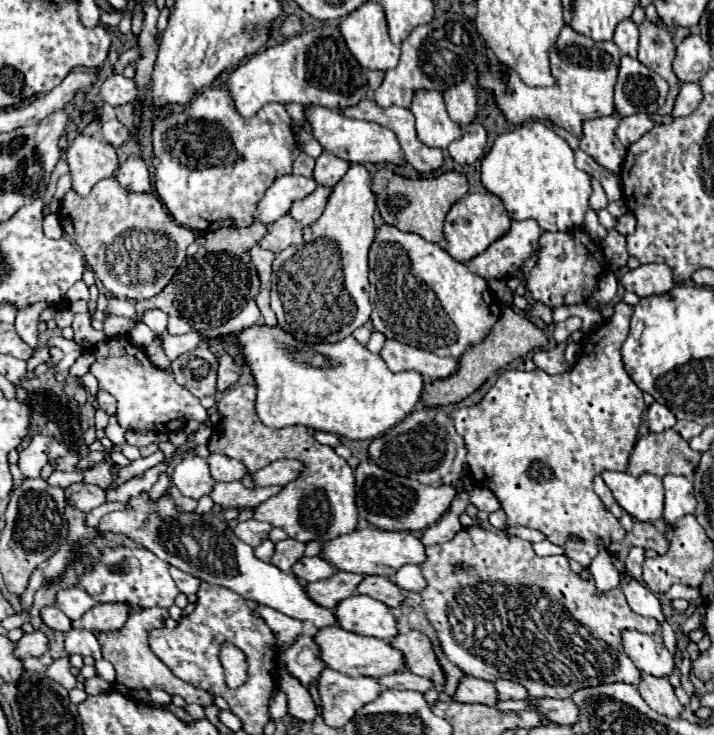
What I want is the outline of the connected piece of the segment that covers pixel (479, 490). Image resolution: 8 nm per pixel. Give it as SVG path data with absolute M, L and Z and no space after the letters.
M476 486L470 494L470 502L478 508L478 510L484 510L484 512L496 512L500 510L500 502L496 500L496 496L492 494L490 488L486 486Z

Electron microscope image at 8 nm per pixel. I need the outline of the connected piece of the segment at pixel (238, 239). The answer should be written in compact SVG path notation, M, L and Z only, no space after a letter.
M254 222L246 228L220 228L208 232L204 236L204 244L200 250L190 258L184 260L170 284L150 300L136 302L137 320L111 315L104 321L106 337L113 338L117 335L126 335L129 330L142 318L146 310L158 308L170 316L184 318L190 322L192 328L216 328L226 320L234 318L248 300L252 300L260 290L260 280L256 268L250 260L250 248L262 240L266 234L266 224Z

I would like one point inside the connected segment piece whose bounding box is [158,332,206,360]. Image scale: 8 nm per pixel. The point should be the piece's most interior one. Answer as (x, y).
(173, 346)

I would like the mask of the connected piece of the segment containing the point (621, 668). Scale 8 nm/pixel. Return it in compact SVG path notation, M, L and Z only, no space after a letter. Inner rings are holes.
M470 526L470 528L462 528L452 540L444 542L444 544L434 544L426 548L426 556L428 560L422 564L422 574L428 580L428 586L420 592L422 596L422 604L426 610L428 620L432 622L432 626L436 628L440 646L444 650L444 654L468 676L476 676L488 682L496 682L496 680L512 680L520 686L524 686L530 694L530 698L570 698L572 692L578 692L580 688L588 688L588 686L596 686L596 684L614 684L614 682L624 682L624 684L632 684L638 686L640 684L640 670L632 664L632 660L626 656L624 646L622 646L622 632L628 628L636 628L638 632L644 634L654 634L658 628L658 622L654 618L644 618L638 616L630 610L624 594L620 592L620 588L614 588L602 596L594 596L594 582L588 580L580 580L580 576L576 572L572 572L568 558L564 555L557 556L536 556L534 550L528 550L528 542L516 536L500 536L492 530L484 530L478 526ZM456 562L466 562L472 572L470 574L454 574L454 564Z

